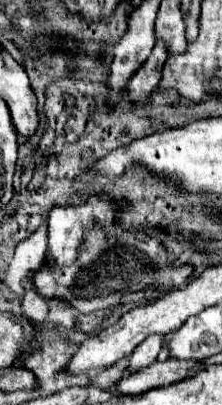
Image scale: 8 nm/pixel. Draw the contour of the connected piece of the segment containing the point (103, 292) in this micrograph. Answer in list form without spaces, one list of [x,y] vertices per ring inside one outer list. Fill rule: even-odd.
[[[106,192],[90,194],[82,206],[54,206],[48,214],[48,256],[46,264],[32,276],[34,290],[44,298],[56,298],[70,306],[74,306],[82,314],[90,314],[92,306],[112,308],[120,304],[120,298],[128,292],[142,292],[148,288],[180,288],[194,272],[192,266],[174,266],[172,262],[162,258],[150,258],[144,250],[134,250],[134,244],[120,244],[120,240],[104,240],[104,228],[114,228],[120,222],[120,212],[128,206],[128,200],[118,196],[112,198]]]

